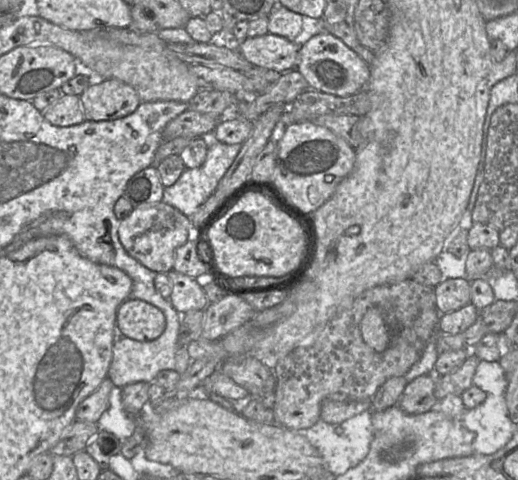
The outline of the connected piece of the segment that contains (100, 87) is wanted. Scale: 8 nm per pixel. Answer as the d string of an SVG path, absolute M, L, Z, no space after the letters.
M94 79L79 97L84 118L88 121L125 117L133 113L141 103L136 90L118 79Z

